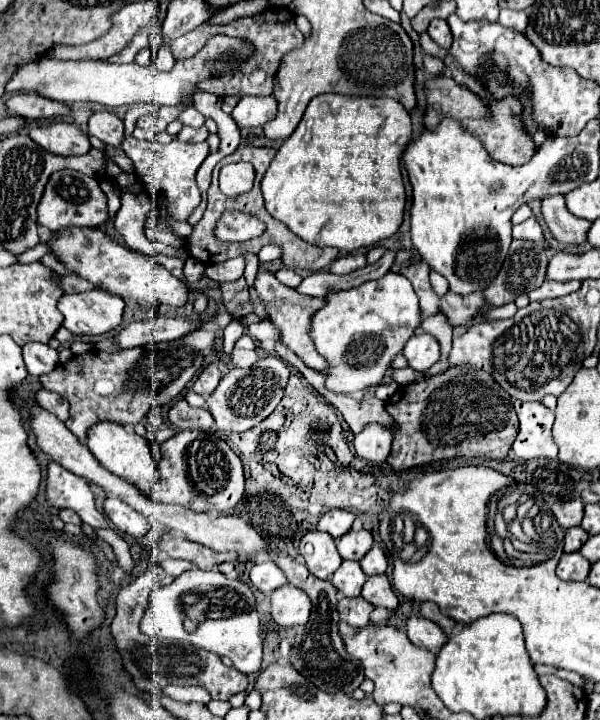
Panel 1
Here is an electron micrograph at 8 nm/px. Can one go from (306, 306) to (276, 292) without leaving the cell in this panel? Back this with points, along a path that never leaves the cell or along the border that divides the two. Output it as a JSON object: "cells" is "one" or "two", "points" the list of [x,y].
{"cells":"one","points":[[291,297]]}

